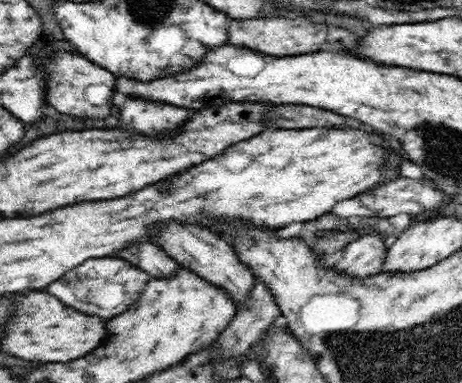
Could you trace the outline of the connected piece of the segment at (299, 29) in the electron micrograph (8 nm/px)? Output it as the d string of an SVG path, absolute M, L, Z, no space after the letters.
M253 18L253 20L235 19L228 24L229 40L235 46L247 46L271 56L287 54L307 54L317 52L319 46L327 40L327 26L315 24L311 18Z

